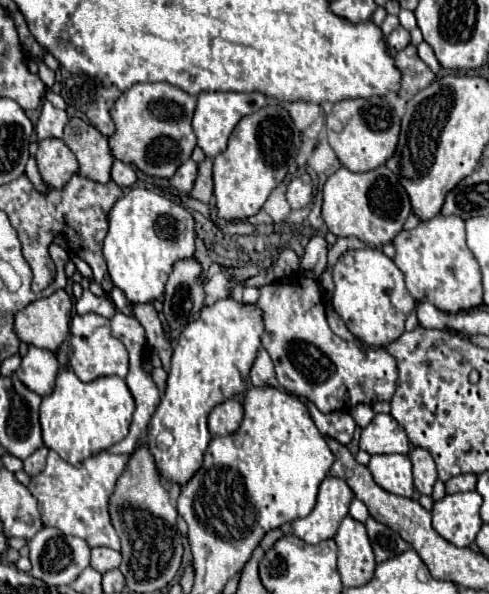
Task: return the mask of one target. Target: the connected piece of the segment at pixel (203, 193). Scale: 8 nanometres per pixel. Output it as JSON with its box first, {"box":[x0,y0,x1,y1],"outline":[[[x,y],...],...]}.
{"box":[190,158,212,202],"outline":[[[206,158],[198,164],[198,178],[194,182],[194,188],[190,192],[196,200],[210,202],[212,198],[212,160]]]}

